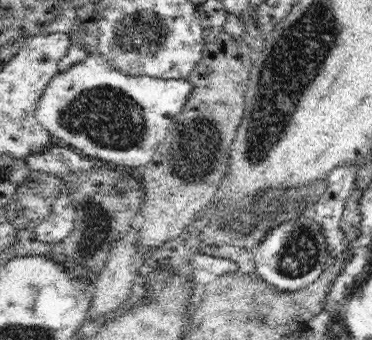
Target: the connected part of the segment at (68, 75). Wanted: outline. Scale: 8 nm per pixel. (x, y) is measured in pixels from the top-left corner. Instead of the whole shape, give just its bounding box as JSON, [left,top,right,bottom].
[34,54,193,167]

